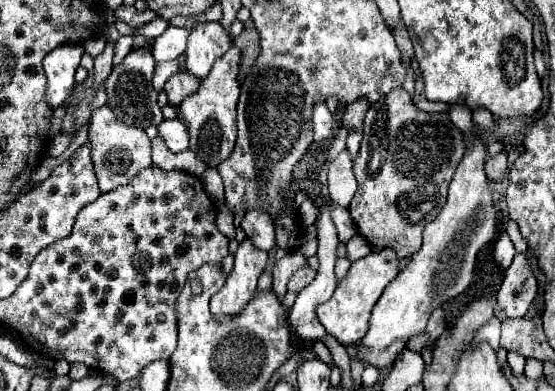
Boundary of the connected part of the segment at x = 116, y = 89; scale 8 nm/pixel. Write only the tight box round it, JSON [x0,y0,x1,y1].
[107,47,165,129]

